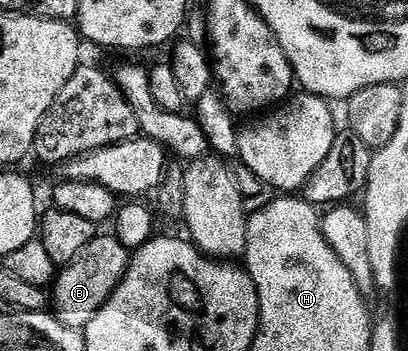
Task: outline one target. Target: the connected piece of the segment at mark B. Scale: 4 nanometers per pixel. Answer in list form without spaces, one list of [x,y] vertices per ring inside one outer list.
[[[96,235],[95,240],[89,242],[89,246],[85,246],[85,250],[81,250],[81,254],[77,254],[77,258],[73,258],[71,264],[58,269],[54,285],[49,292],[49,300],[53,305],[53,315],[65,326],[80,330],[86,329],[93,314],[97,314],[97,310],[101,310],[101,306],[105,306],[105,302],[113,294],[113,290],[117,290],[117,286],[125,278],[127,267],[131,264],[131,258],[132,253],[115,235]]]

